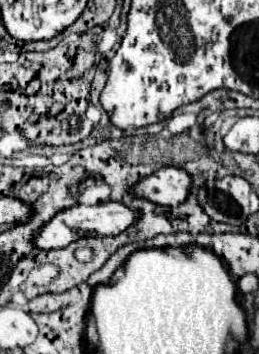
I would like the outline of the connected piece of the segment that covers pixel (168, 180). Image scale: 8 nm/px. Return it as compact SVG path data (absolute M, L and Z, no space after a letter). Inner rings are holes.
M167 166L139 180L131 188L131 194L149 200L157 206L179 206L187 198L189 186L191 186L191 178L185 170Z

